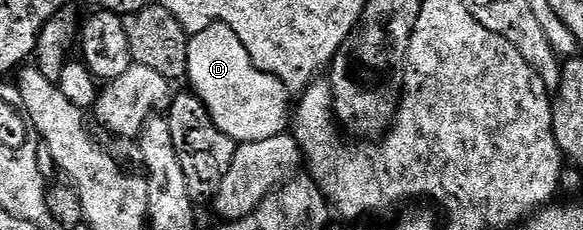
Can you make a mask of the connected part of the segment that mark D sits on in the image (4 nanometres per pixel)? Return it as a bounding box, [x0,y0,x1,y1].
[188,23,291,144]

